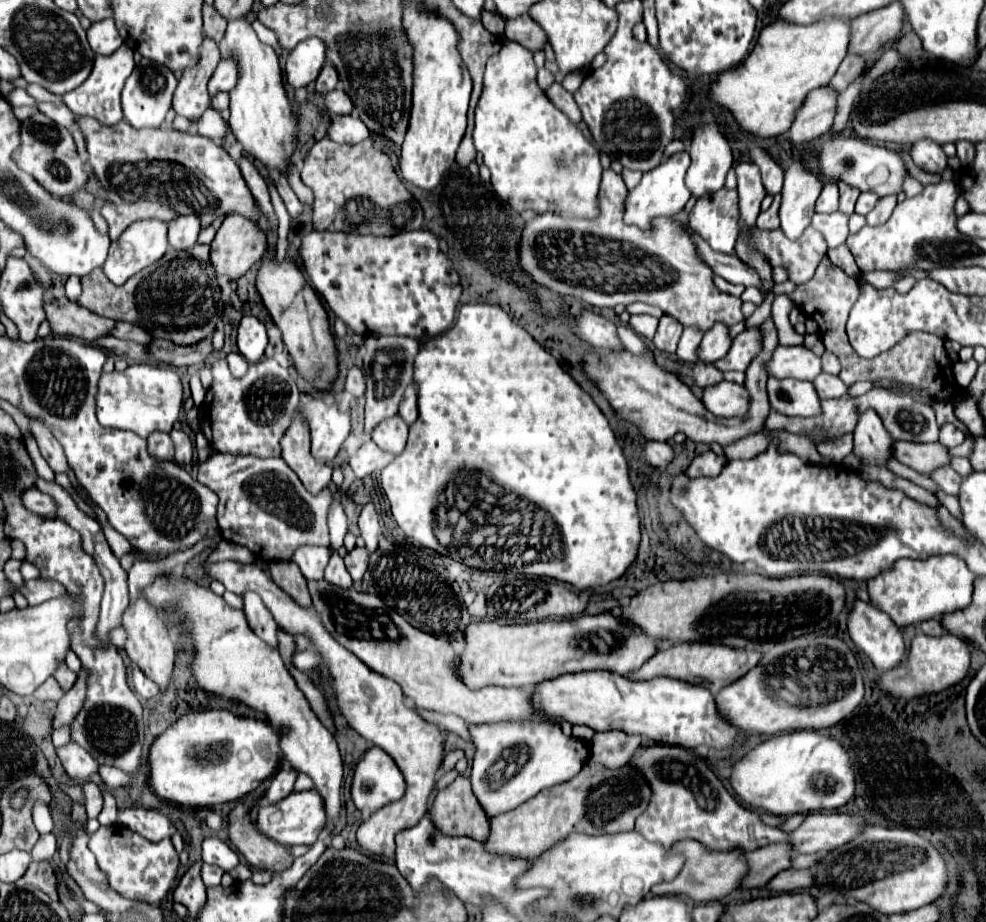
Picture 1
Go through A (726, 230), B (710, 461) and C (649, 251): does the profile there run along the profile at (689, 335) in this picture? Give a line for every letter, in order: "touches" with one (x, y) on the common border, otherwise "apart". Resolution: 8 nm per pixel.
A: apart
B: apart
C: touches (695, 326)

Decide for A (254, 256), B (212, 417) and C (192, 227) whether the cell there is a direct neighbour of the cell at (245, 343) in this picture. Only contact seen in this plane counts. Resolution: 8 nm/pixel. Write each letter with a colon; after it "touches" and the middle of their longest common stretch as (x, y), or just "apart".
A: apart
B: touches (257, 361)
C: apart

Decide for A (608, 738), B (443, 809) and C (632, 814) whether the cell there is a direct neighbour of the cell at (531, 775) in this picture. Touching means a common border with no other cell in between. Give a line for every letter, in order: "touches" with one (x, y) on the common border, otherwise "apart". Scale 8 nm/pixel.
A: touches (590, 751)
B: touches (477, 799)
C: touches (540, 791)

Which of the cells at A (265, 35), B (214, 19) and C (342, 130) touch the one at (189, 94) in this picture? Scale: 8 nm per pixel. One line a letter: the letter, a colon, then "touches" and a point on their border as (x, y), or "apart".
A: apart
B: touches (211, 39)
C: apart

